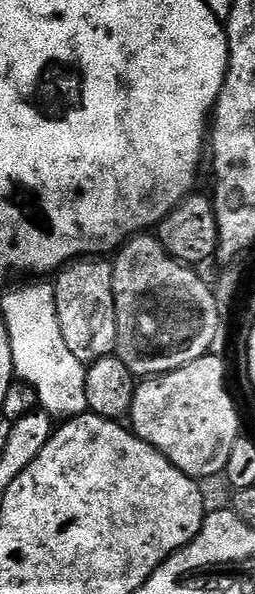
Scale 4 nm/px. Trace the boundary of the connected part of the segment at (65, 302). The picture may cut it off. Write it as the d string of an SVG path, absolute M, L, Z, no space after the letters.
M84 257L67 264L54 276L53 286L57 301L57 321L61 324L61 337L65 337L65 345L85 365L99 359L115 355L117 345L117 305L113 297L113 269L111 263L103 257Z

